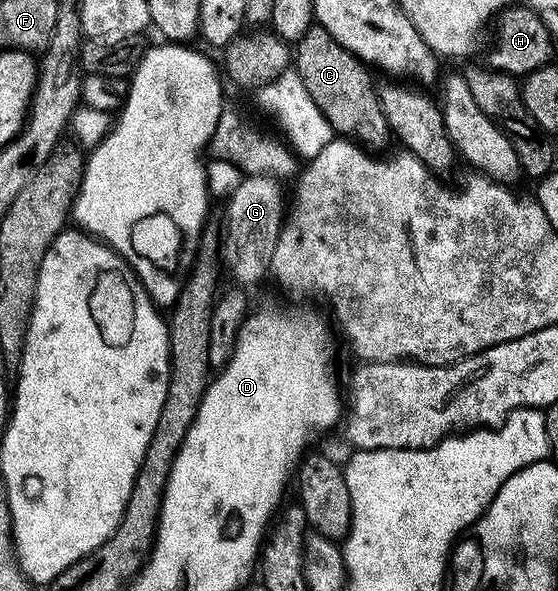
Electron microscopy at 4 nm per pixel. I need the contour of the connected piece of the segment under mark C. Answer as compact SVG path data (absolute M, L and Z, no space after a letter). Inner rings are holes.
M313 24L312 28L306 31L306 35L302 35L302 39L295 42L294 68L317 105L318 111L326 117L336 135L349 138L372 151L383 150L380 148L387 143L388 137L390 138L388 120L382 111L377 82L372 82L365 62L350 51L346 51L346 47L339 45L321 25Z

